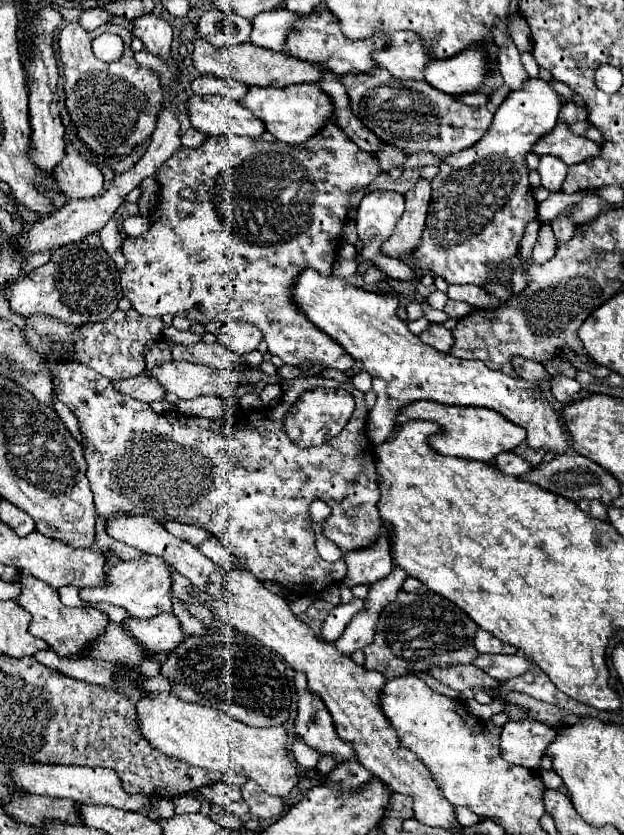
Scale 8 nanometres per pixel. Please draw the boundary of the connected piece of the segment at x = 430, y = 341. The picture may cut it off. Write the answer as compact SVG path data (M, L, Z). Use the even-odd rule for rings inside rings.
M430 324L428 330L424 330L420 336L418 336L424 344L440 350L440 352L448 352L454 344L454 336L448 328L444 328L442 324Z

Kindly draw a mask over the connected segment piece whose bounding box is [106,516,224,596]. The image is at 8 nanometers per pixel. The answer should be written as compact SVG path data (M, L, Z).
M112 516L112 520L106 524L106 534L114 540L120 540L132 548L138 548L146 554L154 554L164 558L170 566L174 566L184 578L192 582L192 586L208 592L208 594L222 594L224 592L224 574L218 570L218 566L208 560L196 546L168 534L158 520L152 520L150 516Z

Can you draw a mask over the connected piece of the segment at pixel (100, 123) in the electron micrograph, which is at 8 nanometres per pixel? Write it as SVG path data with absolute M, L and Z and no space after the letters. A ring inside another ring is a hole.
M70 22L62 28L58 38L58 54L64 64L64 90L70 118L78 130L78 136L98 156L126 156L134 146L142 144L156 128L158 110L162 104L162 90L158 86L156 72L140 68L134 62L134 50L130 48L130 32L118 24L104 24L96 32L84 32L78 22ZM104 32L118 34L124 40L124 54L110 66L98 60L92 52L92 40Z

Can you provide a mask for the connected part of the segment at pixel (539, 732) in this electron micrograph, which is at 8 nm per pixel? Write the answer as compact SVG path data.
M524 718L518 722L510 720L502 726L500 732L500 752L502 758L512 764L538 770L540 756L554 738L556 730L548 724L532 718Z

